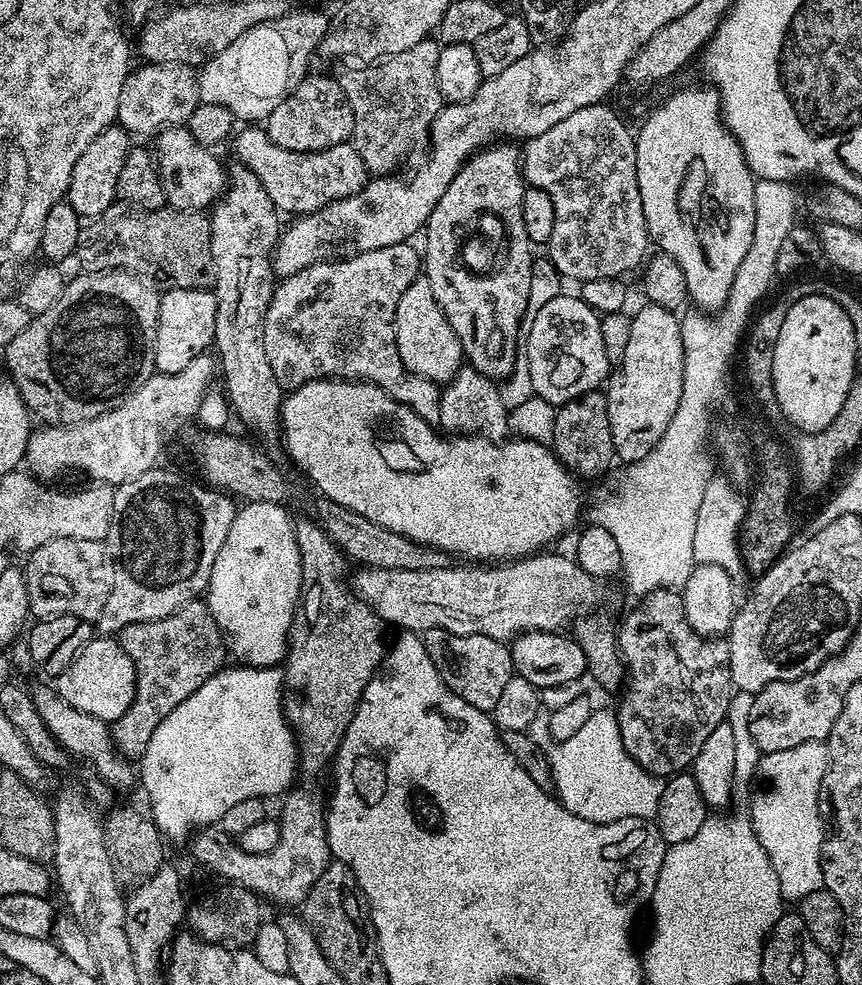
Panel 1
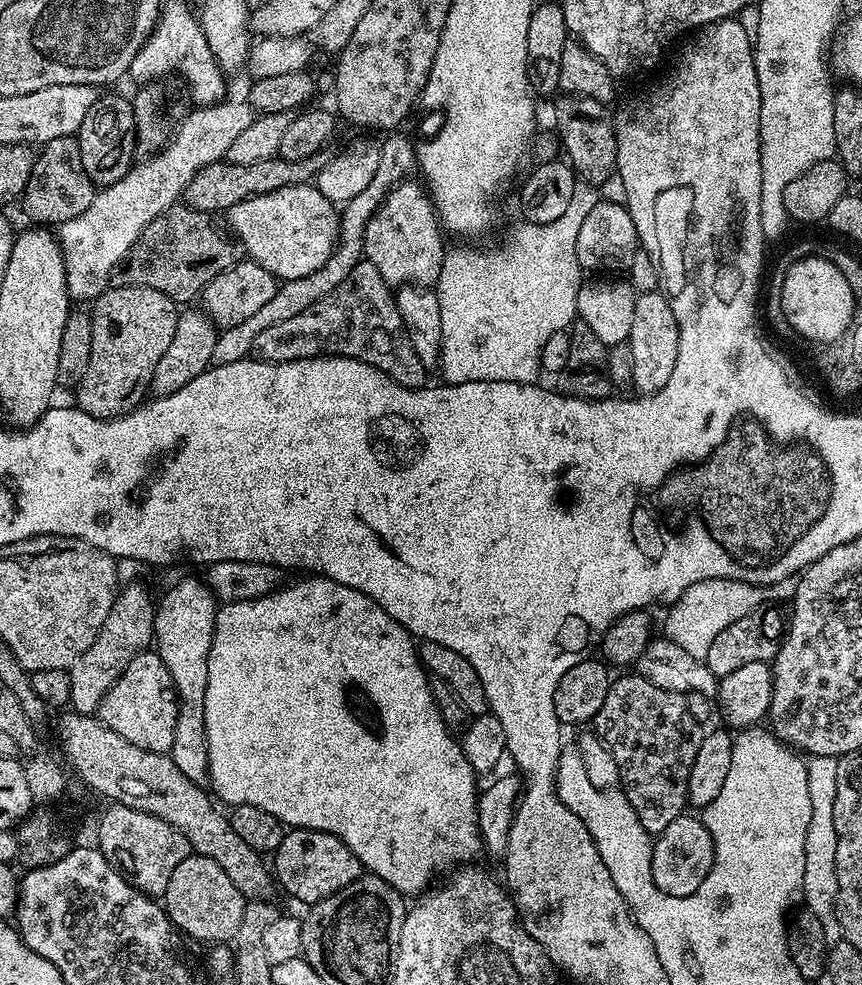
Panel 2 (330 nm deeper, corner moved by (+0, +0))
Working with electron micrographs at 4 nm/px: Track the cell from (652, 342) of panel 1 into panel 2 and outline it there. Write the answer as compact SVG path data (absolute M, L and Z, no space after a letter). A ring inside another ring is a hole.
M663 291L639 293L634 302L634 322L630 325L630 334L626 343L630 346L634 357L634 382L632 388L637 393L647 394L662 390L670 374L674 374L674 366L678 362L678 322L674 318L674 310L670 310L670 302Z

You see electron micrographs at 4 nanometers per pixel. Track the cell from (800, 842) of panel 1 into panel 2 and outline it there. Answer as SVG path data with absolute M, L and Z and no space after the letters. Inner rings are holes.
M813 756L807 761L806 786L810 789L810 826L806 829L806 874L804 875L803 907L818 922L826 934L828 945L842 938L836 895L838 894L838 830L834 830L834 798L838 798L838 759L835 756Z

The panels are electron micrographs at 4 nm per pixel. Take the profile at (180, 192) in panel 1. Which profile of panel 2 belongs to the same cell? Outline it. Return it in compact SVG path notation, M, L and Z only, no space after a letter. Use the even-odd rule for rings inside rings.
M311 183L282 186L282 190L270 194L246 198L228 209L226 219L239 247L248 251L247 259L270 270L280 282L306 278L306 274L314 274L314 270L326 266L340 236L337 205Z

